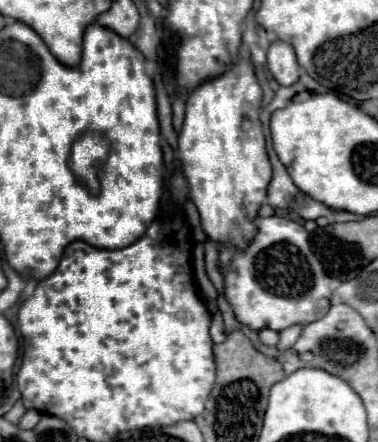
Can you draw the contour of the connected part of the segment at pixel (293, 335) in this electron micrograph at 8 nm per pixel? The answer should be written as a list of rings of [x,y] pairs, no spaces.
[[[295,326],[295,328],[285,328],[285,330],[279,334],[279,344],[277,344],[277,348],[279,348],[281,352],[291,350],[291,348],[293,348],[293,344],[297,342],[299,334],[301,334],[301,326]]]

